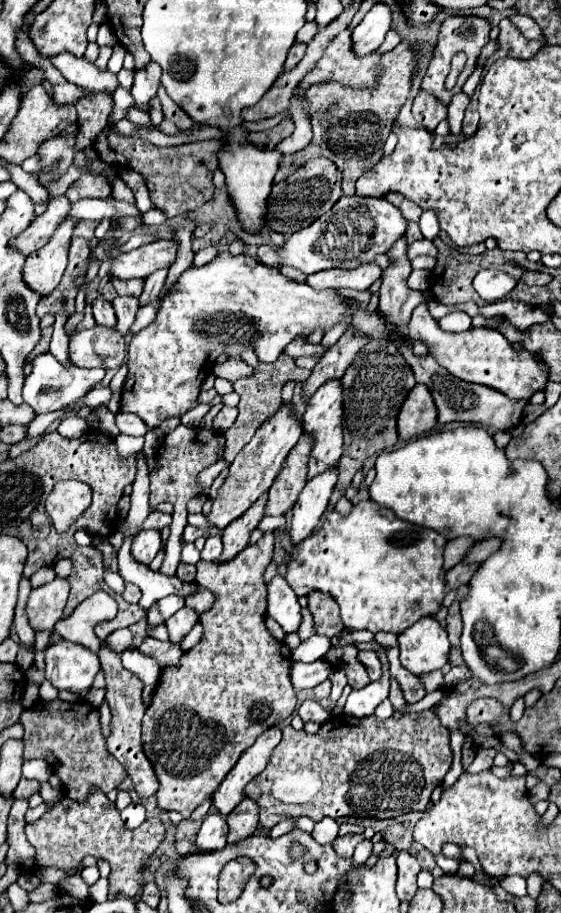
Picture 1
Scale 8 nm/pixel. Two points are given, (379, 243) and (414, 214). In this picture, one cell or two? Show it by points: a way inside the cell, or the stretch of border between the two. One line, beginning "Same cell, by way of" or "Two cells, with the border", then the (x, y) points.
Two cells, with the border (385, 198), (390, 203), (392, 203), (392, 205), (395, 205), (397, 207), (397, 210), (401, 211), (402, 217), (404, 217), (404, 219), (407, 222)

